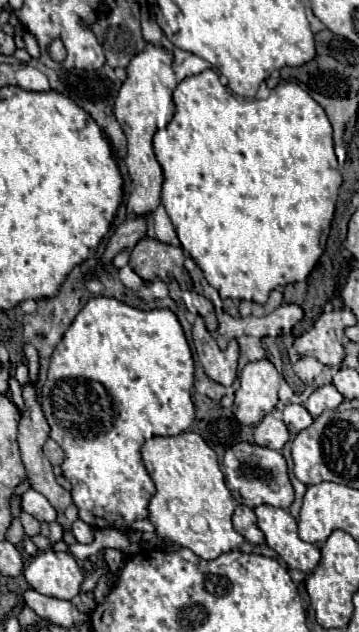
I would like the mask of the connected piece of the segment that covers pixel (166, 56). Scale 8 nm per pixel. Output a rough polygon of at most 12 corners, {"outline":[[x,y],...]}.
{"outline":[[146,43],[126,67],[114,115],[128,141],[128,213],[158,207],[152,149],[158,91],[174,91],[172,51]]}

